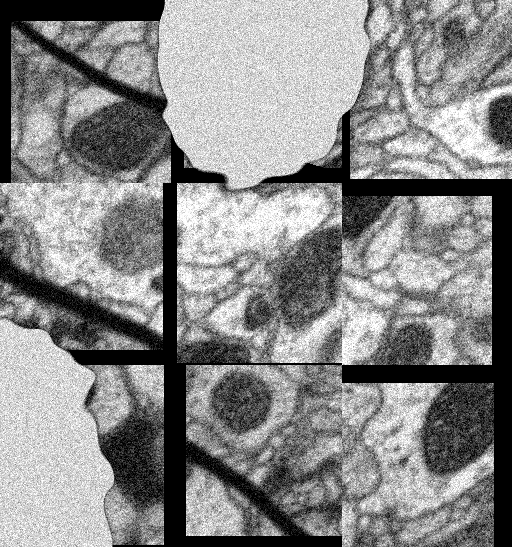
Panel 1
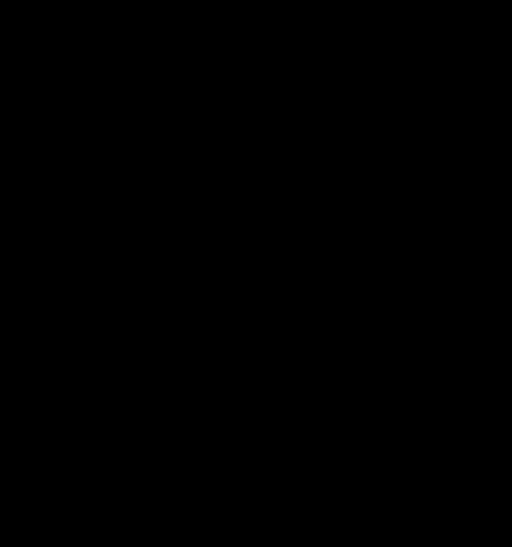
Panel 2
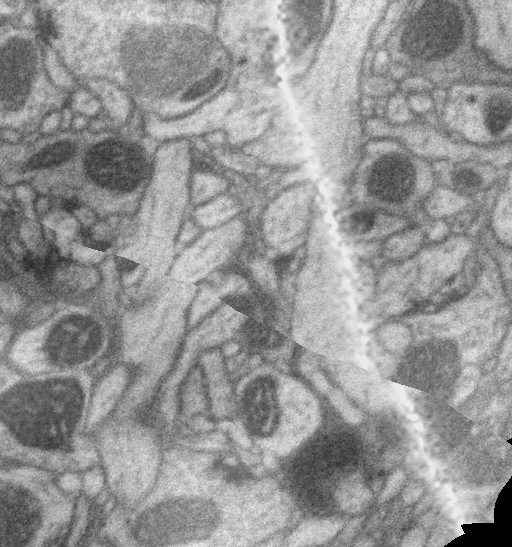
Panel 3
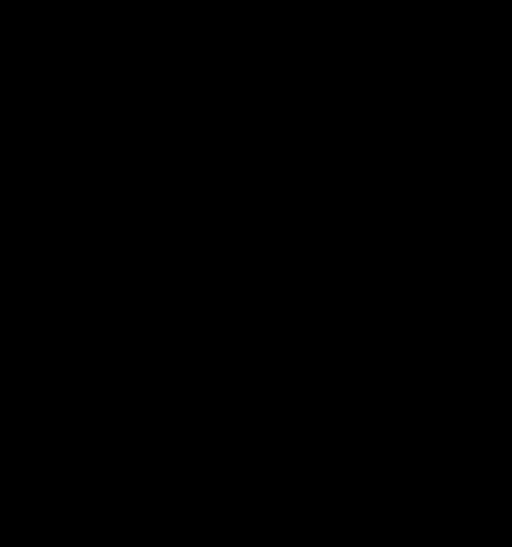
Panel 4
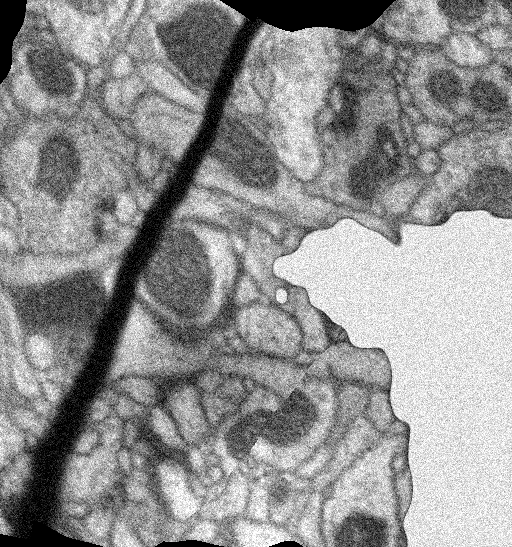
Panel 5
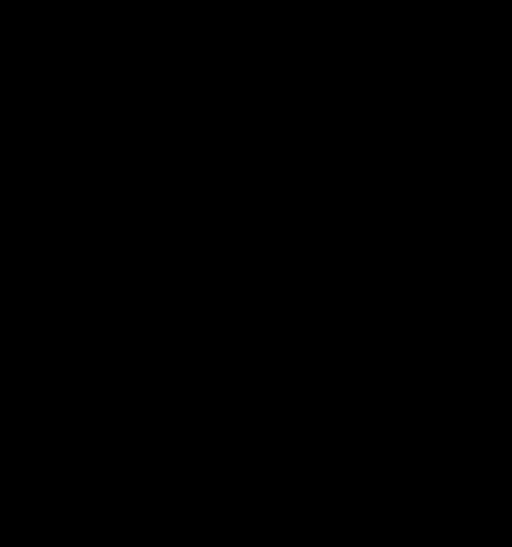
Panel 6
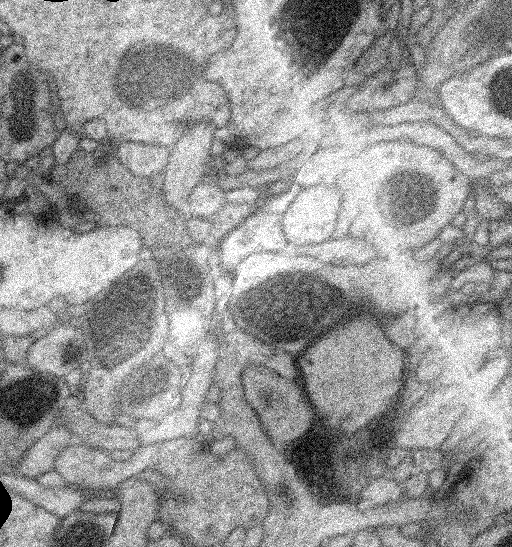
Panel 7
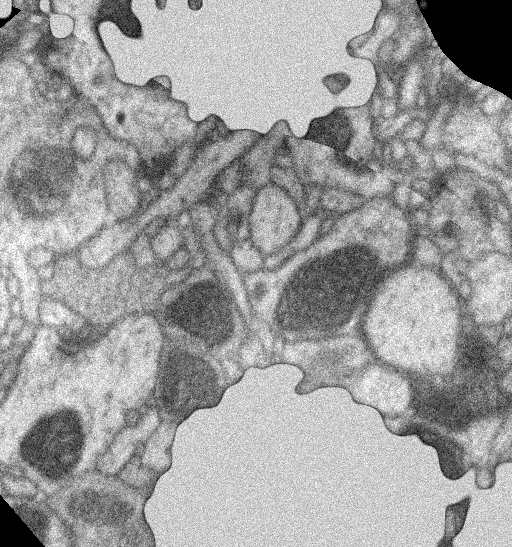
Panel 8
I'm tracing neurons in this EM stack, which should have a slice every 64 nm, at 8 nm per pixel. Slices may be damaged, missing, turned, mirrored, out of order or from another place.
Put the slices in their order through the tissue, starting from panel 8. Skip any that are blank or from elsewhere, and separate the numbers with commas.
8, 7, 1, 5, 3

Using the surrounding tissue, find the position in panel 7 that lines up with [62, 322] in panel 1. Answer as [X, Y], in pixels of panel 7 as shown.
[53, 201]

